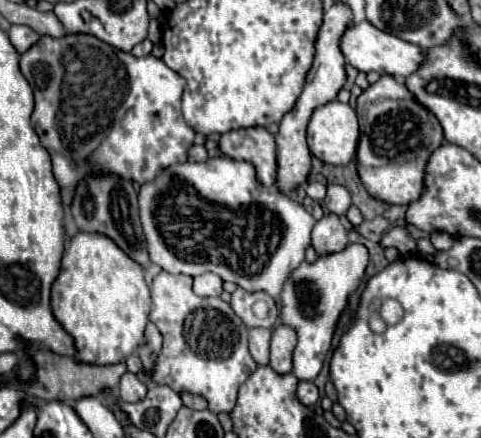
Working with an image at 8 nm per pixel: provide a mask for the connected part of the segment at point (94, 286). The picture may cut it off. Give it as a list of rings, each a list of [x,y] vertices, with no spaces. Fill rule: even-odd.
[[[79,231],[69,239],[69,247],[63,253],[61,271],[51,289],[51,305],[55,319],[75,341],[75,357],[85,363],[107,365],[125,361],[143,343],[143,331],[151,311],[151,293],[143,277],[143,267],[133,261],[123,249],[119,249],[119,245],[115,245],[111,237],[103,233]]]

